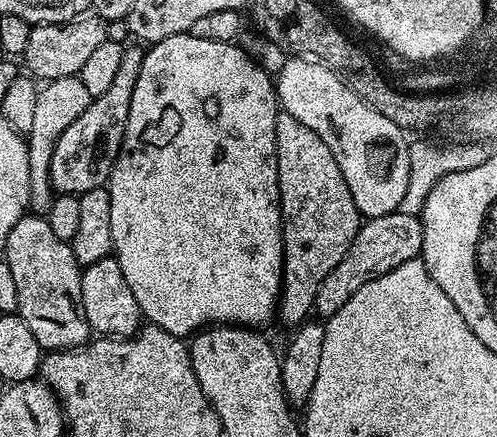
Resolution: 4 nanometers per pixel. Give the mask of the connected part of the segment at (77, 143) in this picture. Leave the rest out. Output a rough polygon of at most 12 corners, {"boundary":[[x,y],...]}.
{"boundary":[[129,45],[110,89],[58,136],[56,194],[112,174],[145,51]]}

